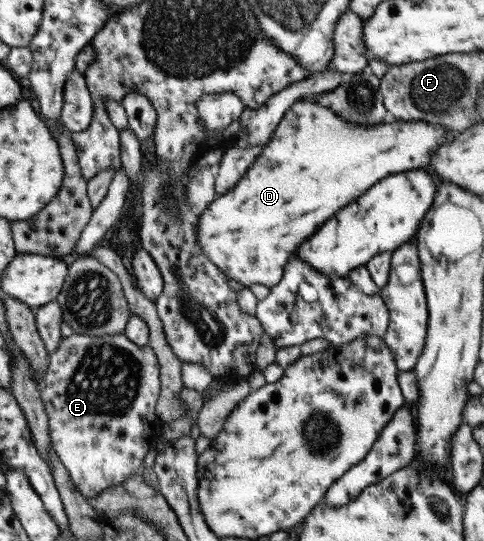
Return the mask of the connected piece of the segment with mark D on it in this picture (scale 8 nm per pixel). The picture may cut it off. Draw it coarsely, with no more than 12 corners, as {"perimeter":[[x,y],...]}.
{"perimeter":[[290,105],[198,213],[208,260],[270,288],[305,240],[454,137]]}

